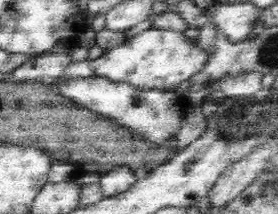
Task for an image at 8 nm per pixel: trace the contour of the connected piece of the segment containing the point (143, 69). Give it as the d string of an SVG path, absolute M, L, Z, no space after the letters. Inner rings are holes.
M145 29L135 33L103 51L103 55L95 59L83 59L79 63L70 60L61 67L51 82L55 87L68 86L71 82L79 82L87 78L107 78L113 81L129 82L139 89L176 90L179 83L199 72L208 59L207 53L195 45L183 31L173 29Z

